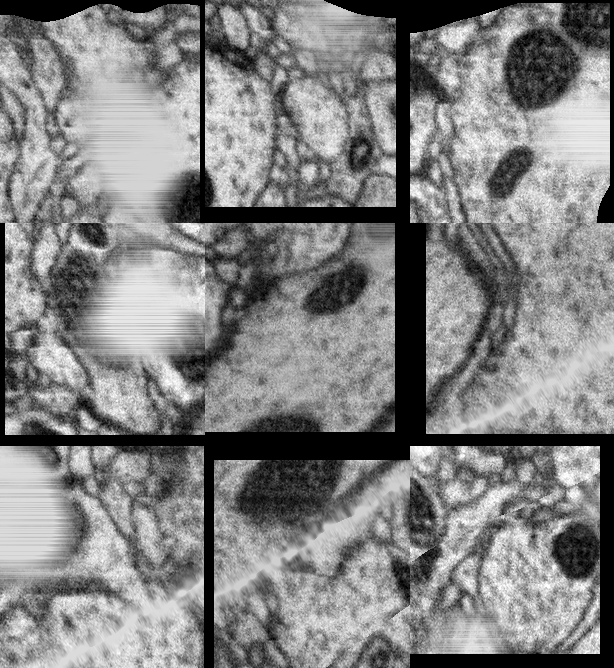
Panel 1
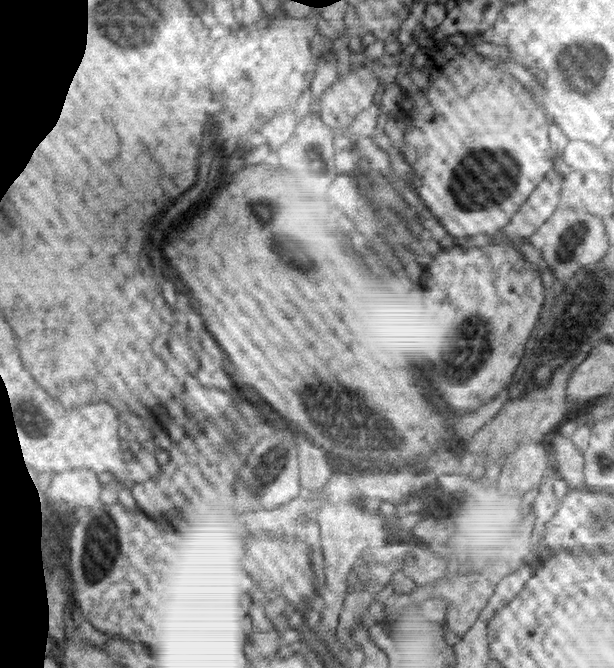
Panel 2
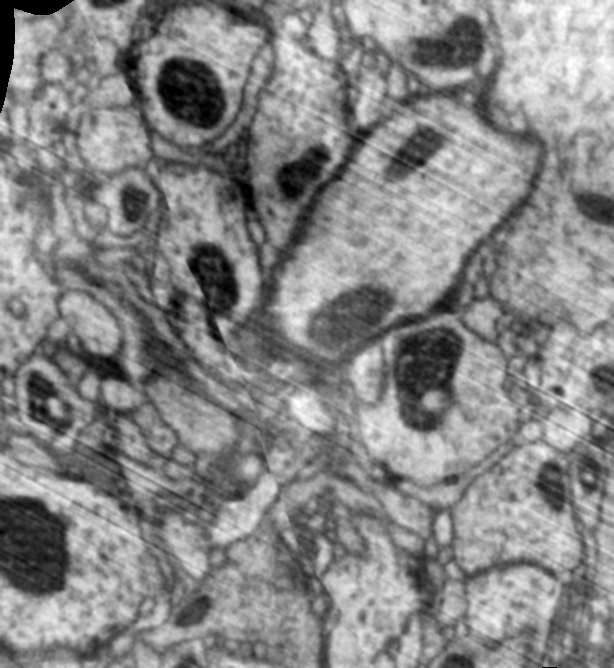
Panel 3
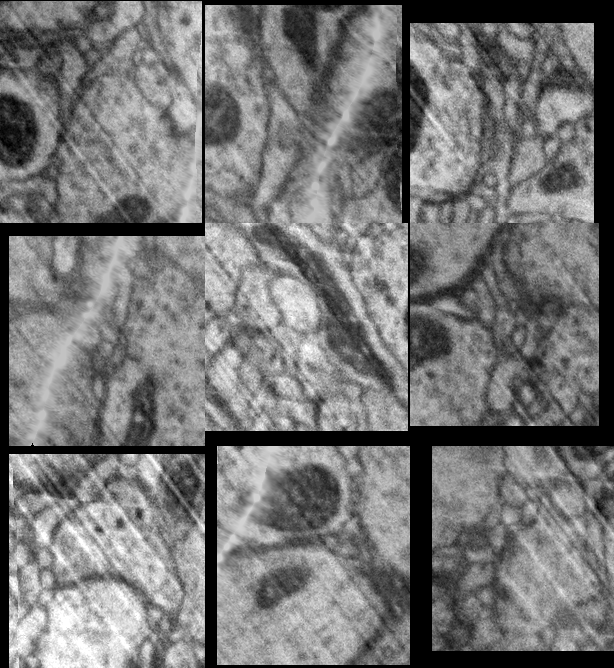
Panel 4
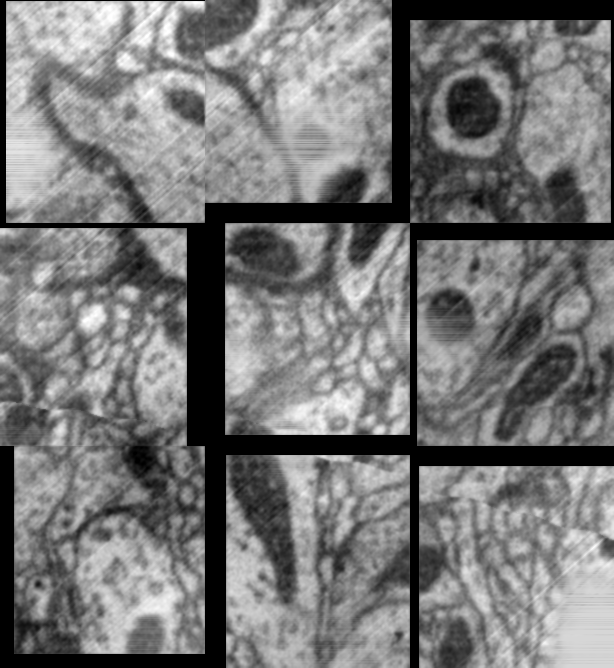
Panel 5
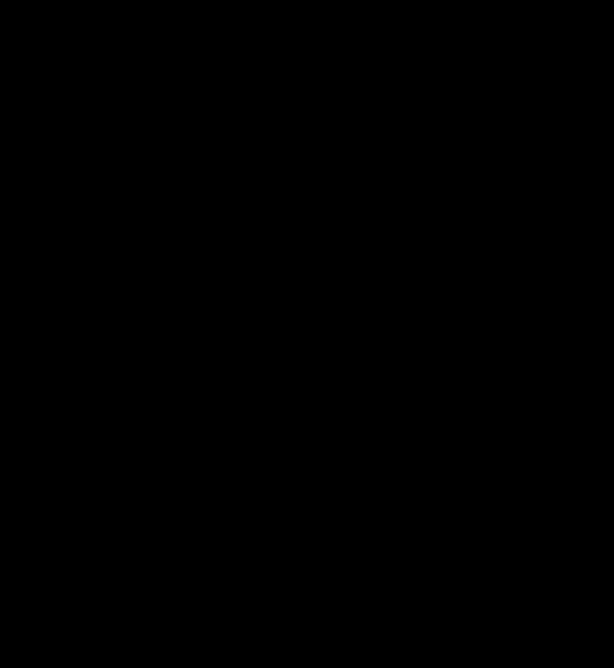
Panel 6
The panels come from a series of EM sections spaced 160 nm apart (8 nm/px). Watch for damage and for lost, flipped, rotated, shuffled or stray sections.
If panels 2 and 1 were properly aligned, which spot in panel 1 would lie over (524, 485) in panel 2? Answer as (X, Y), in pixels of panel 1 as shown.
(128, 503)

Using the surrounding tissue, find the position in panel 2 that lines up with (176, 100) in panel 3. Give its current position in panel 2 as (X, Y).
(504, 188)

